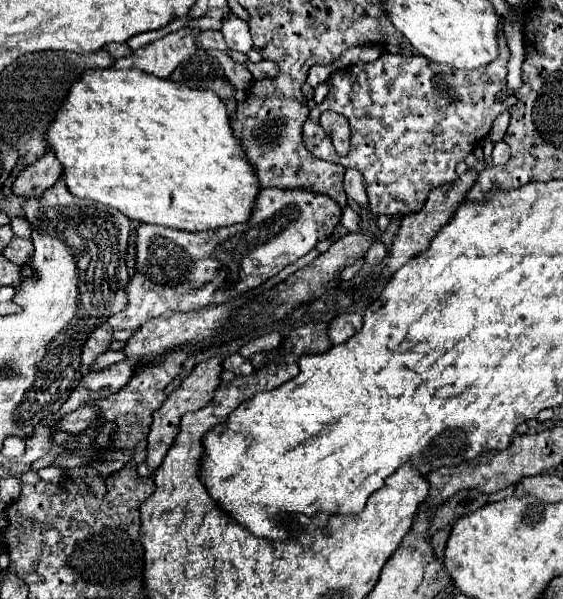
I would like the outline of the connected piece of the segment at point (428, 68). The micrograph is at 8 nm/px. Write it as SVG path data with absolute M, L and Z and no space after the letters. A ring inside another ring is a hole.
M499 29L499 55L495 61L481 69L465 71L449 65L437 65L421 55L391 55L383 53L373 63L355 63L329 77L331 91L321 103L323 111L331 109L349 119L351 125L351 149L341 157L343 167L355 167L363 179L369 195L369 205L375 215L409 215L417 213L427 195L445 183L457 179L455 167L463 161L479 141L483 141L493 121L513 105L511 97L499 97L499 91L507 87L507 61L509 47L505 33ZM387 197L395 197L399 203L387 203Z

